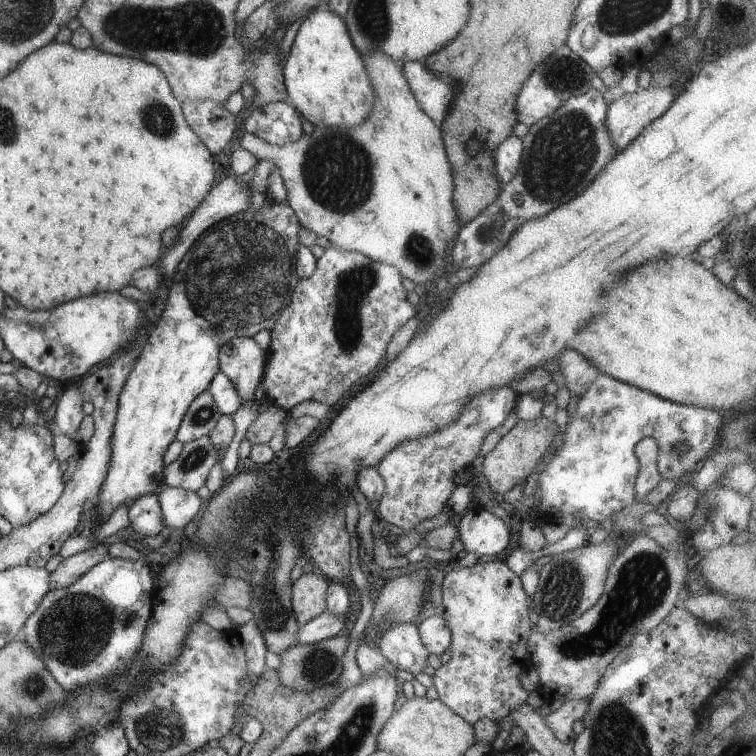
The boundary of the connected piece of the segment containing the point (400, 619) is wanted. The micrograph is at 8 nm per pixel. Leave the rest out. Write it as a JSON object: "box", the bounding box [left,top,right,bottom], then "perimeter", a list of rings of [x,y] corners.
{"box":[362,570,425,649],"perimeter":[[[425,570],[415,574],[402,574],[381,583],[381,590],[372,599],[372,612],[362,632],[362,639],[376,649],[379,633],[391,624],[412,623],[421,608]]]}

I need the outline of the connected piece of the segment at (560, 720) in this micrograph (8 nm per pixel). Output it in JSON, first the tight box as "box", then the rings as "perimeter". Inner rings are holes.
{"box":[542,698,589,742],"perimeter":[[[583,698],[583,700],[569,700],[562,703],[555,712],[542,716],[547,728],[553,732],[553,736],[559,740],[559,742],[566,742],[572,739],[571,724],[575,720],[582,720],[585,710],[587,710],[587,704],[589,704],[589,698]]]}

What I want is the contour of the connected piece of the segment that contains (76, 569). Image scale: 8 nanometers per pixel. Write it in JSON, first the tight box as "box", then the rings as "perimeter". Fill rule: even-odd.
{"box":[47,545,107,590],"perimeter":[[[97,545],[82,550],[77,554],[64,558],[55,568],[49,573],[47,584],[48,590],[55,590],[55,588],[65,588],[73,581],[77,580],[84,572],[87,572],[94,564],[107,557],[107,545]]]}

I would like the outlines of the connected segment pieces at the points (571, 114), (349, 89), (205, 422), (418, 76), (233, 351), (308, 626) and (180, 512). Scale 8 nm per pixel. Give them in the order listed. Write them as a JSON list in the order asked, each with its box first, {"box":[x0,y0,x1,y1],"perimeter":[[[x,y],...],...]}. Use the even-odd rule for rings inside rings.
[{"box":[499,87,617,221],"perimeter":[[[594,87],[581,96],[565,100],[549,116],[540,118],[521,139],[523,152],[515,176],[501,185],[499,202],[506,218],[527,221],[567,204],[577,192],[583,192],[597,172],[617,154],[606,131],[603,95]]]},{"box":[281,7,373,128],"perimeter":[[[326,7],[315,8],[301,22],[281,70],[288,102],[313,127],[351,128],[369,116],[373,104],[373,88],[369,84],[361,55],[349,38],[344,20]]]},{"box":[175,388,221,445],"perimeter":[[[205,388],[187,407],[187,412],[179,423],[175,439],[184,445],[191,440],[208,435],[220,416],[221,414],[215,406],[215,400],[211,398],[209,390]]]},{"box":[401,62,453,127],"perimeter":[[[404,62],[401,72],[422,111],[440,127],[453,98],[453,82],[449,78],[431,74],[423,62]]]},{"box":[219,336,265,403],"perimeter":[[[235,336],[219,348],[219,370],[233,382],[241,403],[255,399],[265,360],[265,352],[252,337]]]},{"box":[295,610,347,644],"perimeter":[[[325,610],[315,616],[313,620],[309,620],[305,624],[299,625],[299,630],[295,634],[296,644],[313,644],[320,640],[335,636],[343,627],[346,626],[347,616],[333,616]]]},{"box":[156,486,202,528],"perimeter":[[[162,486],[156,494],[159,500],[159,510],[163,516],[163,524],[169,528],[183,528],[197,514],[202,502],[195,491],[186,492],[182,488]]]}]

